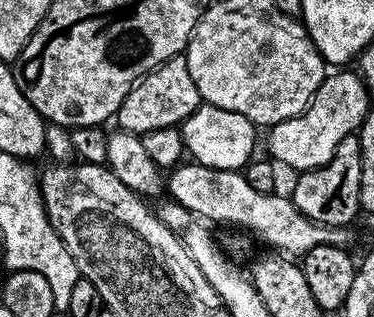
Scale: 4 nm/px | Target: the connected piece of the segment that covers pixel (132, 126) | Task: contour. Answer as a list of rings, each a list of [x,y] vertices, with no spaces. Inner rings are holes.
[[[180,55],[164,61],[162,65],[140,77],[129,95],[125,95],[114,120],[119,121],[117,125],[120,130],[142,135],[157,131],[161,127],[182,126],[183,121],[189,119],[189,115],[193,115],[193,111],[197,111],[200,104],[197,83],[193,83],[193,75],[189,75],[186,56]]]

